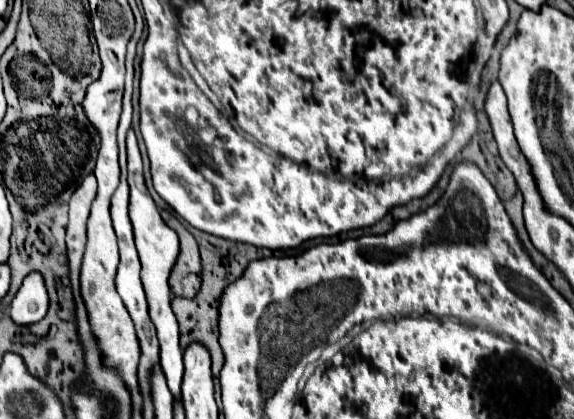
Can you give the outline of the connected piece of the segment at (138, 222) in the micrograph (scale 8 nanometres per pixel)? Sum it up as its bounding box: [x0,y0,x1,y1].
[126,132,184,400]

